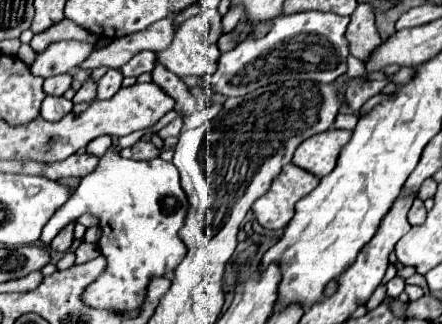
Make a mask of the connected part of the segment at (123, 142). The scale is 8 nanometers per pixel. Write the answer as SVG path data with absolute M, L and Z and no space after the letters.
M136 131L129 135L120 137L114 143L116 143L117 148L119 148L119 150L122 150L123 148L131 147L135 143L137 143L141 139L141 137L144 135L144 133L145 131Z

